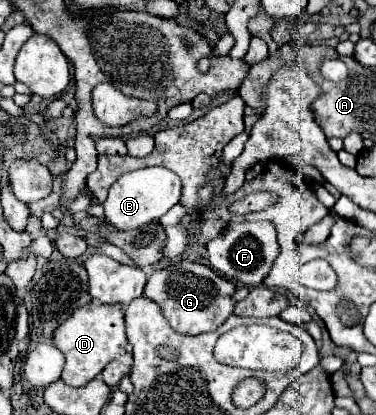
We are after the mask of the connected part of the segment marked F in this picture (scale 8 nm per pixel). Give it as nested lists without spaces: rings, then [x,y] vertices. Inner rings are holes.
[[[252,221],[252,223],[230,223],[216,239],[208,243],[208,259],[214,271],[224,275],[230,281],[242,283],[246,287],[256,287],[268,275],[274,259],[278,257],[276,229],[270,221]]]

